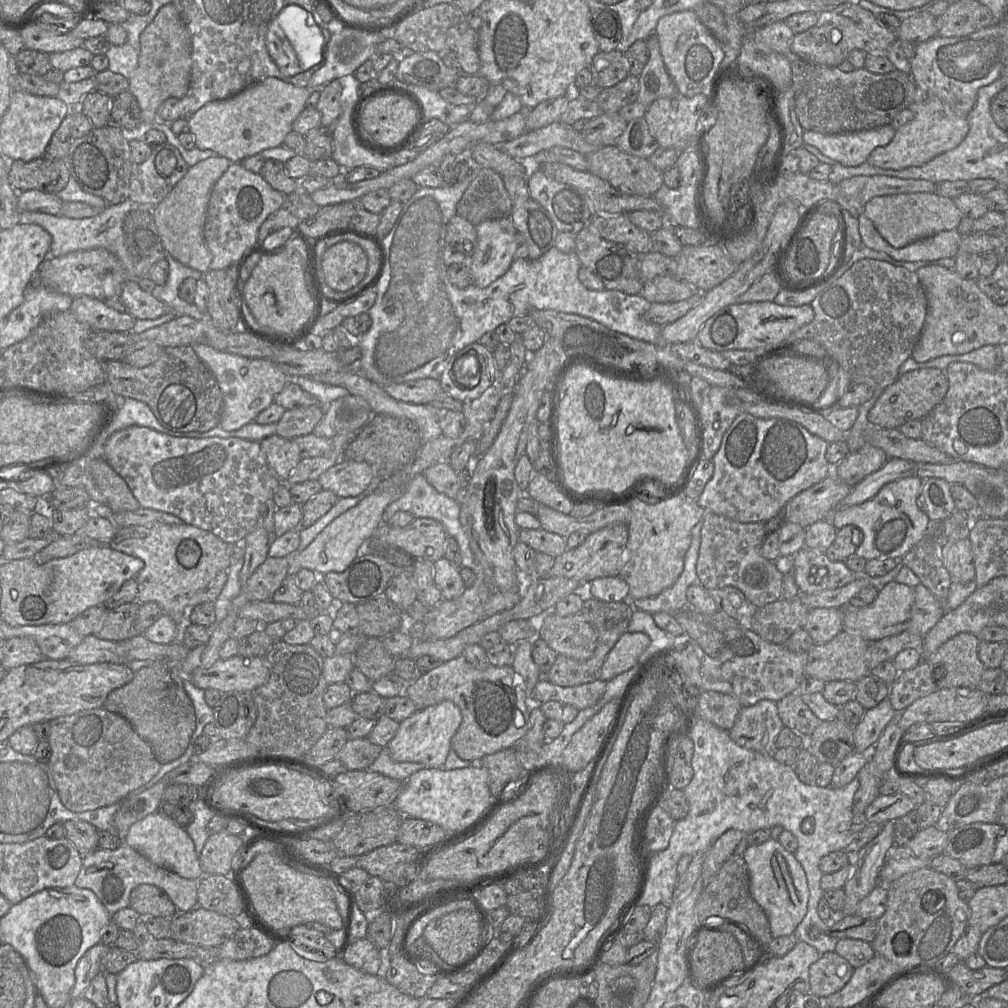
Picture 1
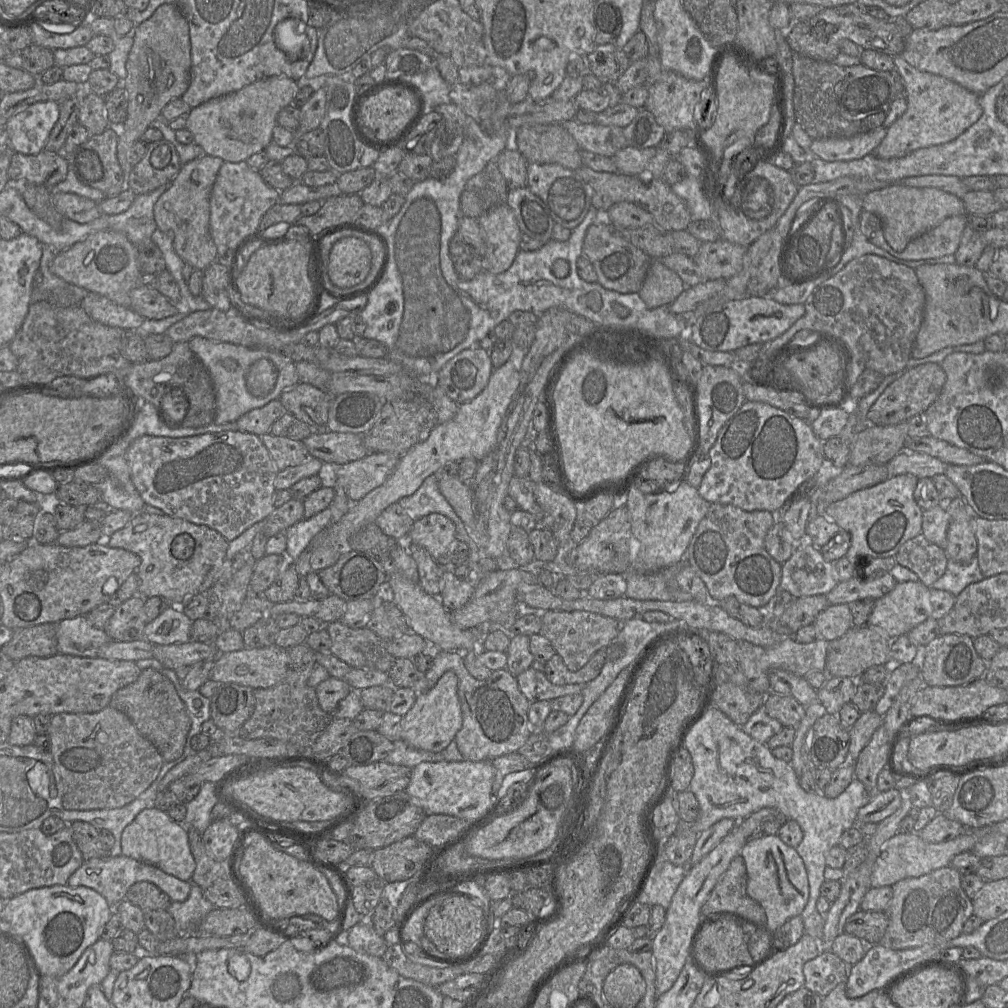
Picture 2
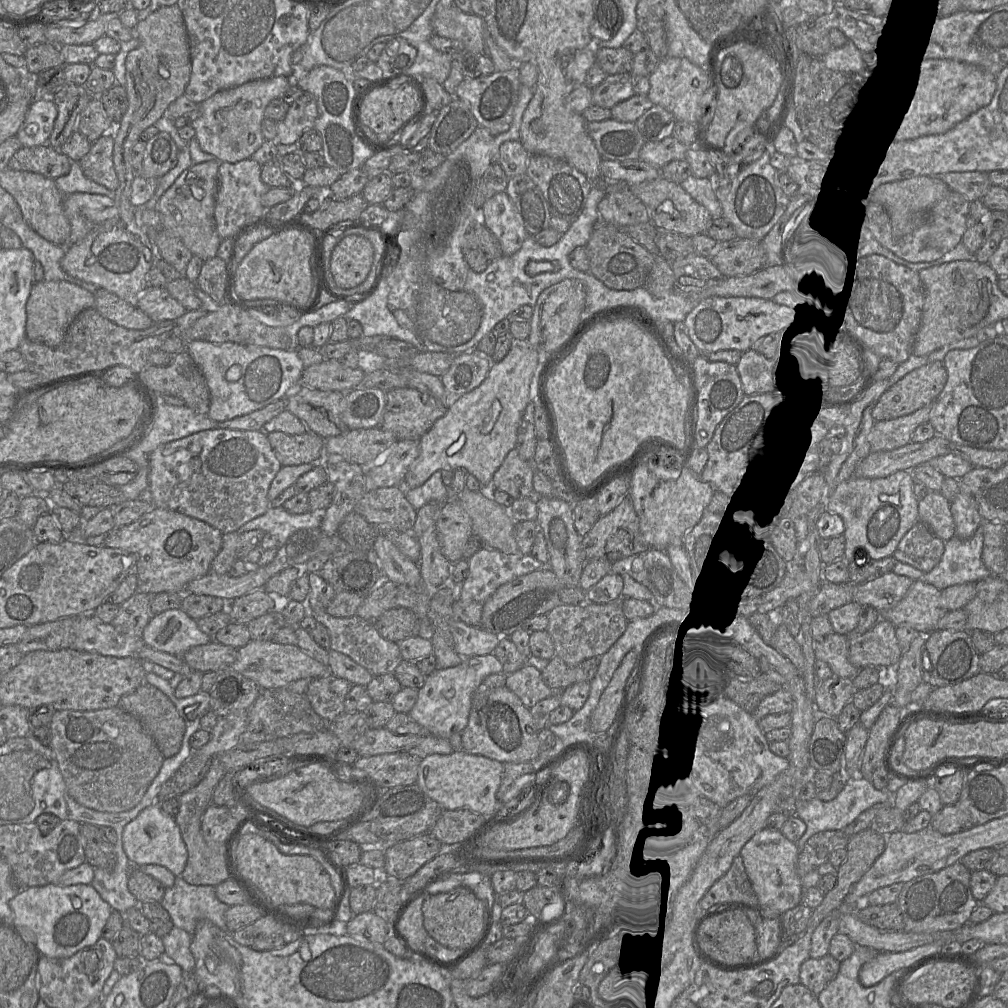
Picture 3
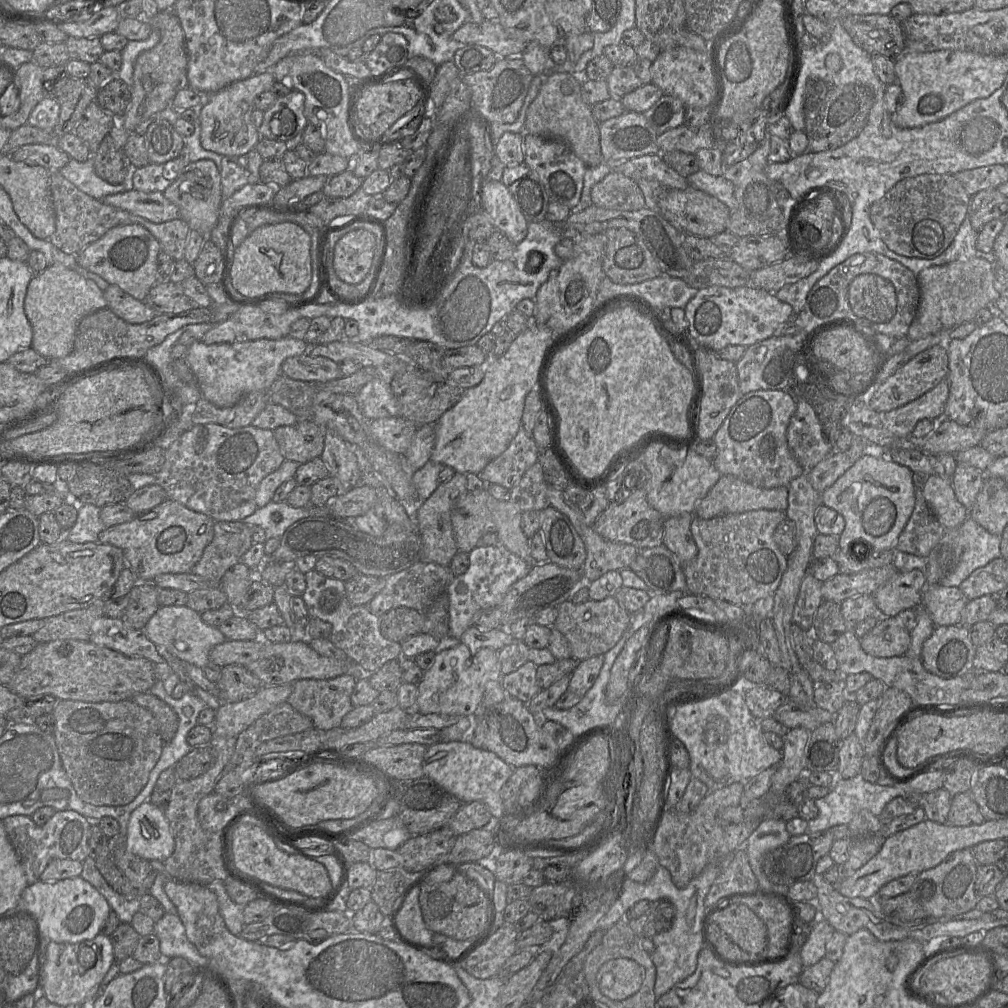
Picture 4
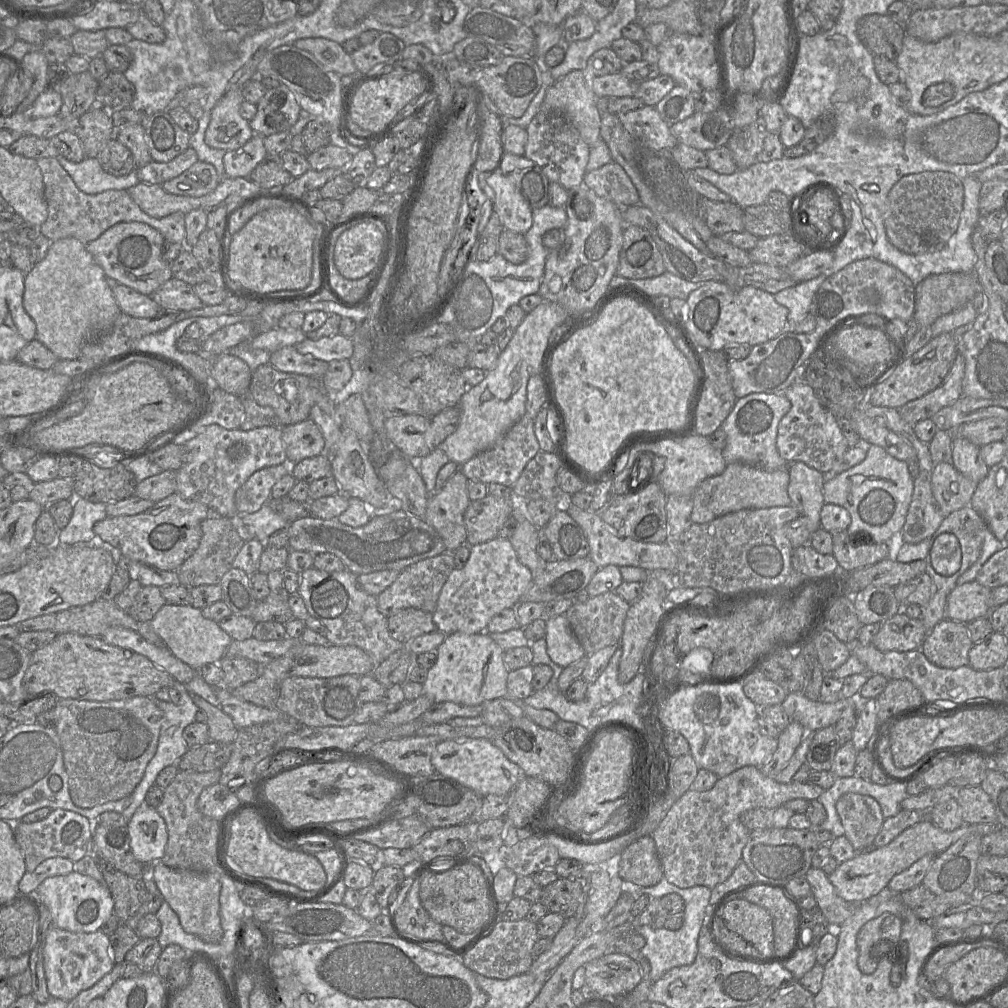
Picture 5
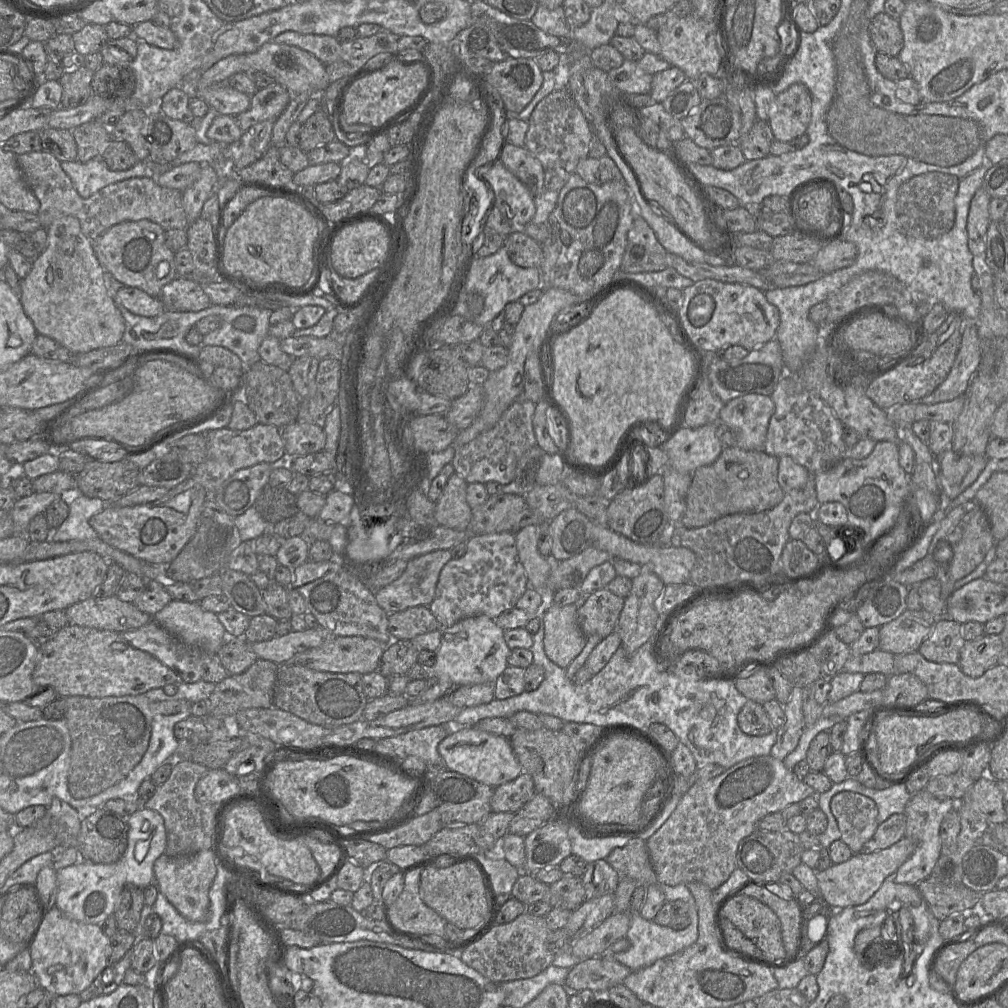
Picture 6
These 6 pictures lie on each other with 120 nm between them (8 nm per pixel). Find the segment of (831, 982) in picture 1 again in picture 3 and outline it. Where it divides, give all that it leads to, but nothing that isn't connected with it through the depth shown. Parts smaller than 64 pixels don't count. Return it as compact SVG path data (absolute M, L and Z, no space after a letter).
M827 954L822 958L808 958L800 967L800 984L816 996L833 980L840 969L840 962Z

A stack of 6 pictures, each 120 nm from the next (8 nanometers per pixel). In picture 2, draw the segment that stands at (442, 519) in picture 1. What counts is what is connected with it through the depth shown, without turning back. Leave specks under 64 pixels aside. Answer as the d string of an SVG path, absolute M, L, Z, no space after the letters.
M438 474L430 475L414 494L401 499L398 503L414 521L432 513L439 513L449 518L455 524L458 540L465 542L470 549L468 567L476 570L476 564L482 557L482 553L469 536L460 517L441 494L438 480Z

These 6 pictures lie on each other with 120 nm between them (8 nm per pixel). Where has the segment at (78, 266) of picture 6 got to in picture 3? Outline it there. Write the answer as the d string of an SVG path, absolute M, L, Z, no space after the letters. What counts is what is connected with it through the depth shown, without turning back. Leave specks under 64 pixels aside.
M65 280L33 283L26 302L26 337L52 347L59 345L75 317L84 309L94 307L94 302L94 293Z

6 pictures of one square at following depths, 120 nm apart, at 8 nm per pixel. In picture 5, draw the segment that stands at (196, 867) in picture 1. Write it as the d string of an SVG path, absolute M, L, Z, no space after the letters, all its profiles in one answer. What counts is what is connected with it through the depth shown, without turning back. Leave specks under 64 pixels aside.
M146 804L134 813L128 822L130 847L142 864L161 860L168 840L167 826L157 810Z

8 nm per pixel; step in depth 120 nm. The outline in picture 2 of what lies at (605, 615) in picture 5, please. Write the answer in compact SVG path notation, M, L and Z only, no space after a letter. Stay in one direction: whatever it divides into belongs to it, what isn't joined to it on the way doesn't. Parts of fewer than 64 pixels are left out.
M548 610L541 613L541 623L540 634L551 642L571 671L581 669L594 653L607 648L618 635L621 624L615 618L583 610Z

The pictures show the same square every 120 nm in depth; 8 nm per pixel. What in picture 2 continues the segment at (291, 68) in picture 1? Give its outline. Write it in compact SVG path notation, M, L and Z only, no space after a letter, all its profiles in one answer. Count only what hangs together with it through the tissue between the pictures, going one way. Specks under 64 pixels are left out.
M295 18L280 21L274 29L274 39L277 47L282 50L290 60L298 60L308 40L305 34L306 25Z

